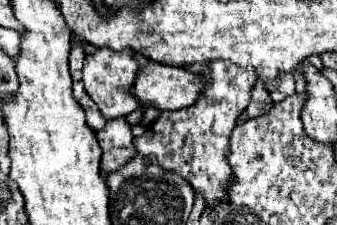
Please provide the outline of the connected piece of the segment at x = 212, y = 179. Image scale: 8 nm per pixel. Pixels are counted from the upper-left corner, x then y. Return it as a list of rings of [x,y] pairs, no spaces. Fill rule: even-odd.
[[[215,61],[209,65],[209,71],[205,71],[205,77],[209,85],[195,105],[179,111],[161,111],[157,121],[149,125],[141,137],[133,139],[133,145],[139,153],[155,155],[165,171],[175,171],[181,179],[187,179],[193,191],[205,199],[207,207],[215,207],[215,203],[223,203],[223,195],[227,195],[227,183],[231,179],[227,147],[239,115],[251,100],[257,75],[253,67],[241,69],[233,63]]]

